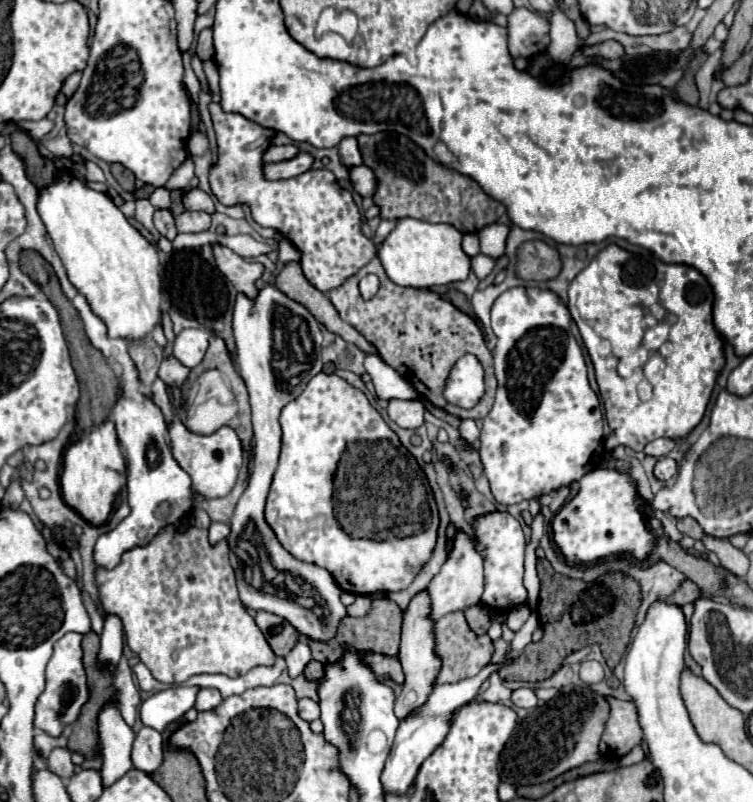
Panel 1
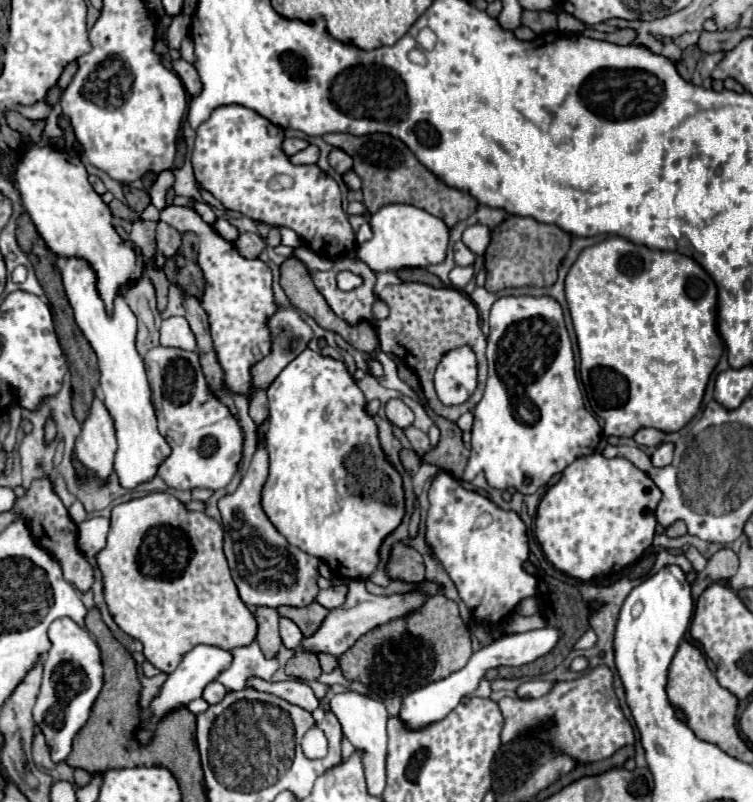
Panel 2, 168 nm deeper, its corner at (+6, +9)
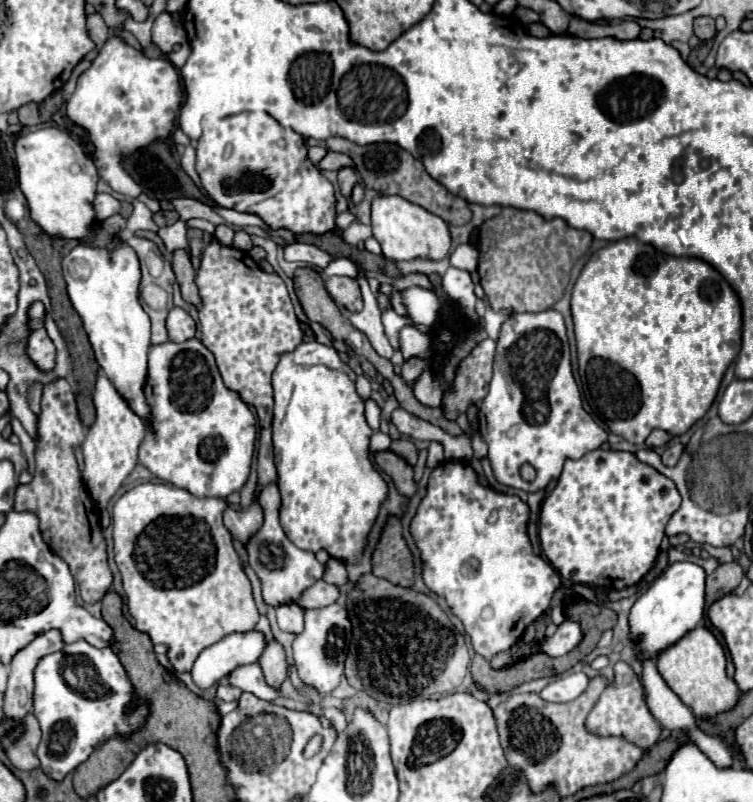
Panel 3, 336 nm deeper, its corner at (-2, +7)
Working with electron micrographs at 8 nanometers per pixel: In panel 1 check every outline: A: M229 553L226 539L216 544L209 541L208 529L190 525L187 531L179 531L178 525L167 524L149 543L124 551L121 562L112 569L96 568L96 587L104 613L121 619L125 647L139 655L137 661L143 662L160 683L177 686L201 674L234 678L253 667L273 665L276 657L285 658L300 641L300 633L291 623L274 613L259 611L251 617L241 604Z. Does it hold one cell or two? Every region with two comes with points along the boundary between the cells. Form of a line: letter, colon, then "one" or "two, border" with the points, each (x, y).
A: two, border (254, 618), (256, 626), (262, 632), (270, 649), (276, 656)

